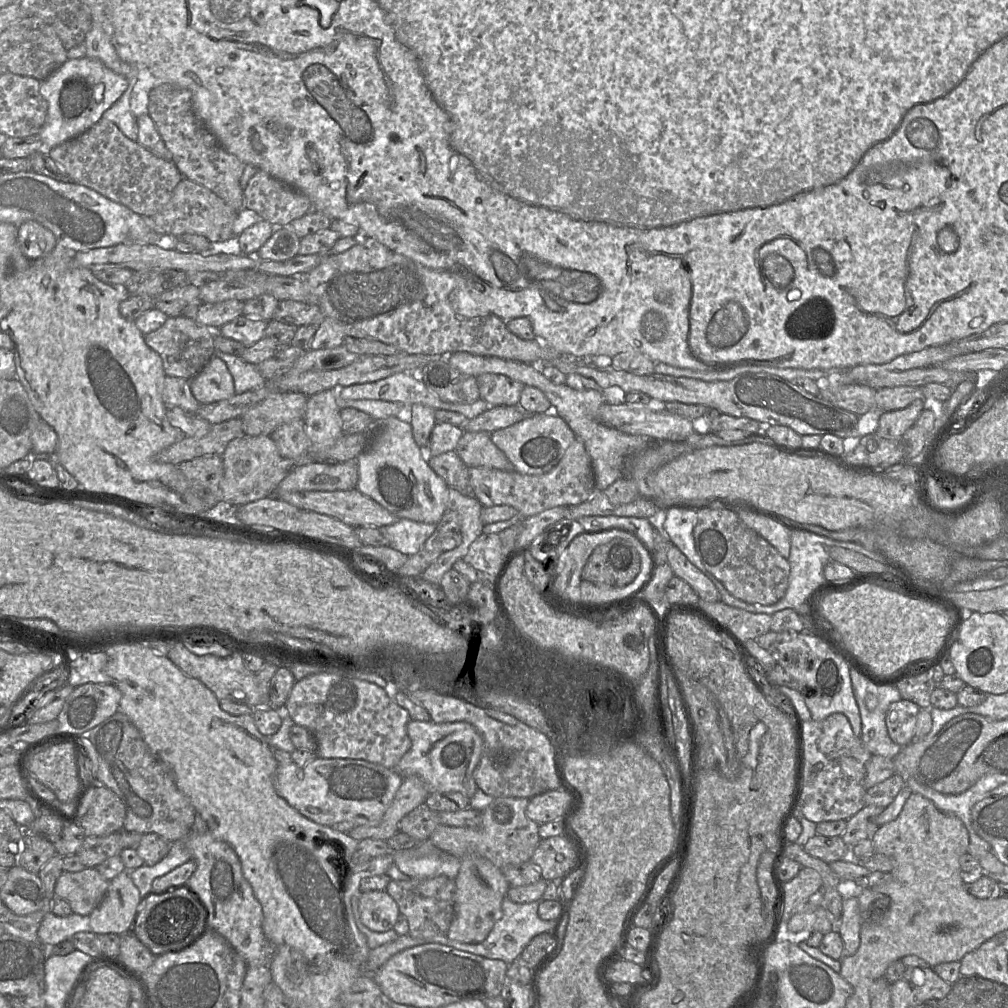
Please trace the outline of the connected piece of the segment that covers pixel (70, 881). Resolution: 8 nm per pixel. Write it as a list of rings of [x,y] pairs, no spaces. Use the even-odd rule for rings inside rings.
[[[86,867],[80,872],[62,872],[58,877],[55,897],[67,901],[72,912],[81,916],[90,914],[100,905],[109,886],[95,868]]]

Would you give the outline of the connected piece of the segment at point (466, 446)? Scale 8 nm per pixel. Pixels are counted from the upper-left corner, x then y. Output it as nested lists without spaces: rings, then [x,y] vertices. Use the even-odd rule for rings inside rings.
[[[464,431],[455,449],[467,467],[491,467],[502,471],[514,471],[506,455],[491,441],[488,432]]]

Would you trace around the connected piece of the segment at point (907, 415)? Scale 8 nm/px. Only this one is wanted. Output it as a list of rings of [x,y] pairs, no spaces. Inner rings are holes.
[[[917,399],[903,409],[882,412],[876,430],[877,435],[885,439],[899,440],[904,432],[916,423],[923,409],[923,399]]]

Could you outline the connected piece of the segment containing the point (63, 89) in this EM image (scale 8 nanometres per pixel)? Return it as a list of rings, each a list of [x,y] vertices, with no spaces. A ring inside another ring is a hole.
[[[95,58],[65,61],[40,84],[40,94],[48,104],[46,122],[39,133],[44,149],[53,148],[89,129],[122,96],[127,86],[126,77],[113,72]]]

